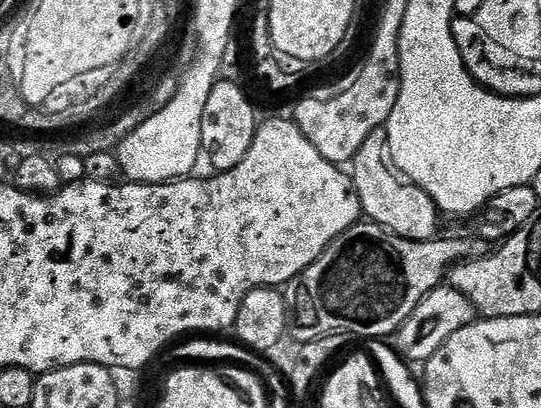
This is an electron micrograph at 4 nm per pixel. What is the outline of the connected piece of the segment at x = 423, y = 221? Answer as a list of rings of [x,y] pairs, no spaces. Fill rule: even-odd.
[[[385,127],[376,129],[368,136],[368,141],[360,145],[360,153],[356,153],[356,157],[352,160],[350,176],[360,197],[363,216],[369,222],[380,225],[386,231],[391,231],[392,234],[404,237],[408,241],[439,238],[438,206],[428,193],[424,193],[424,189],[420,189],[420,185],[412,182],[394,164]]]

